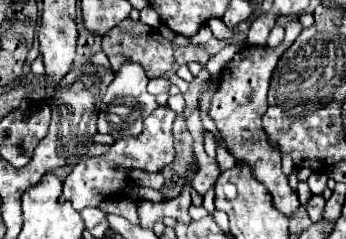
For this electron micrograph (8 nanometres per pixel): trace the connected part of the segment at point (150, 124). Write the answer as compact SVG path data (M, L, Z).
M158 106L156 112L146 118L144 132L140 136L116 140L106 154L78 162L64 180L66 200L74 204L74 210L80 212L86 206L98 206L102 200L122 198L124 188L128 186L130 170L160 172L164 166L168 166L174 160L174 136L172 136L174 118L176 114L170 112L168 106Z

